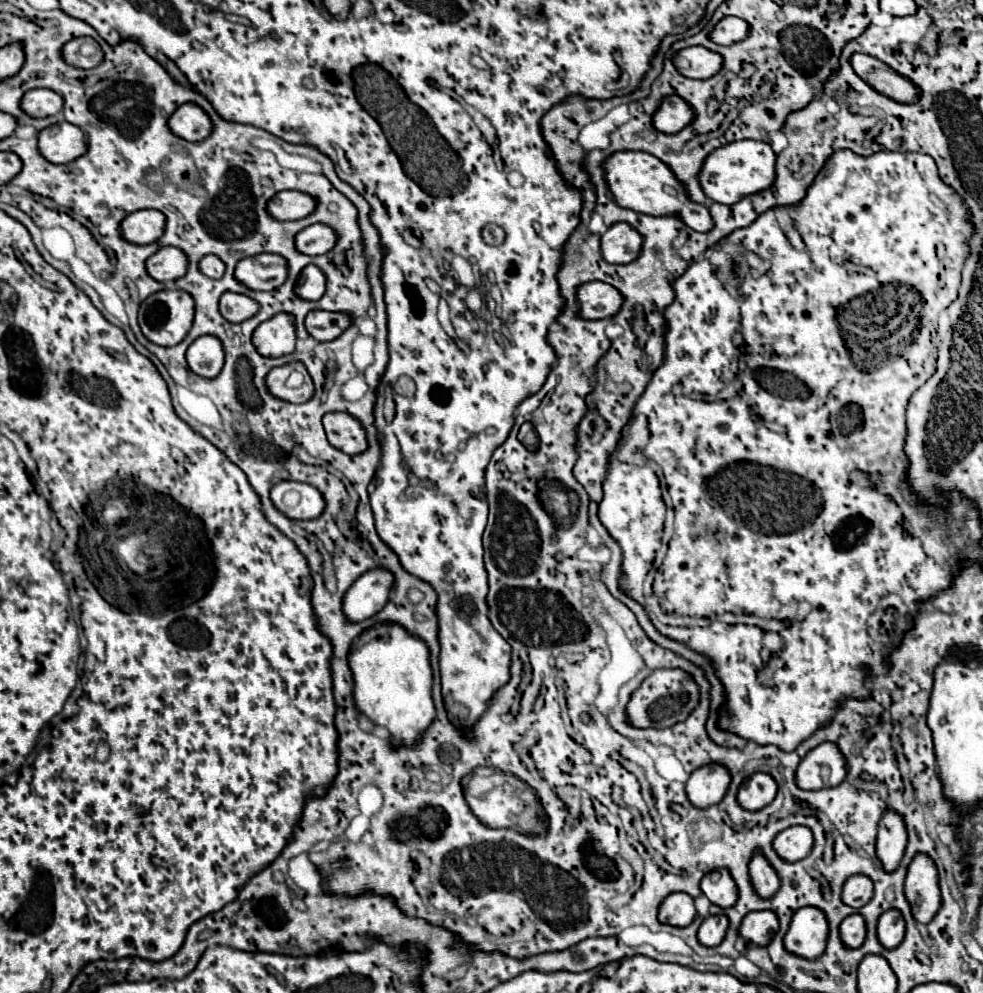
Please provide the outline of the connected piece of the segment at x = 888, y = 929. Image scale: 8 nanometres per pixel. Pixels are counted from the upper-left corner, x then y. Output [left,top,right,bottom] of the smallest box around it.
[878,908,906,948]

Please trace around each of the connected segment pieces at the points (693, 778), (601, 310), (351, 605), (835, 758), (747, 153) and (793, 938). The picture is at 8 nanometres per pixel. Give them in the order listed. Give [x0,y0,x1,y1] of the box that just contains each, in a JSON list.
[[686,764,730,808],[578,282,622,320],[344,568,394,622],[796,742,848,790],[700,140,776,204],[784,908,830,958]]

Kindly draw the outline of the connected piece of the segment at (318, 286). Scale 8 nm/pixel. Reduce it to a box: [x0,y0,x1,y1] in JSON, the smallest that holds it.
[296,264,326,300]

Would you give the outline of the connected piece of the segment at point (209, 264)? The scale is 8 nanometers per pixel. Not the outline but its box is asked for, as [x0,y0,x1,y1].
[200,256,226,278]

